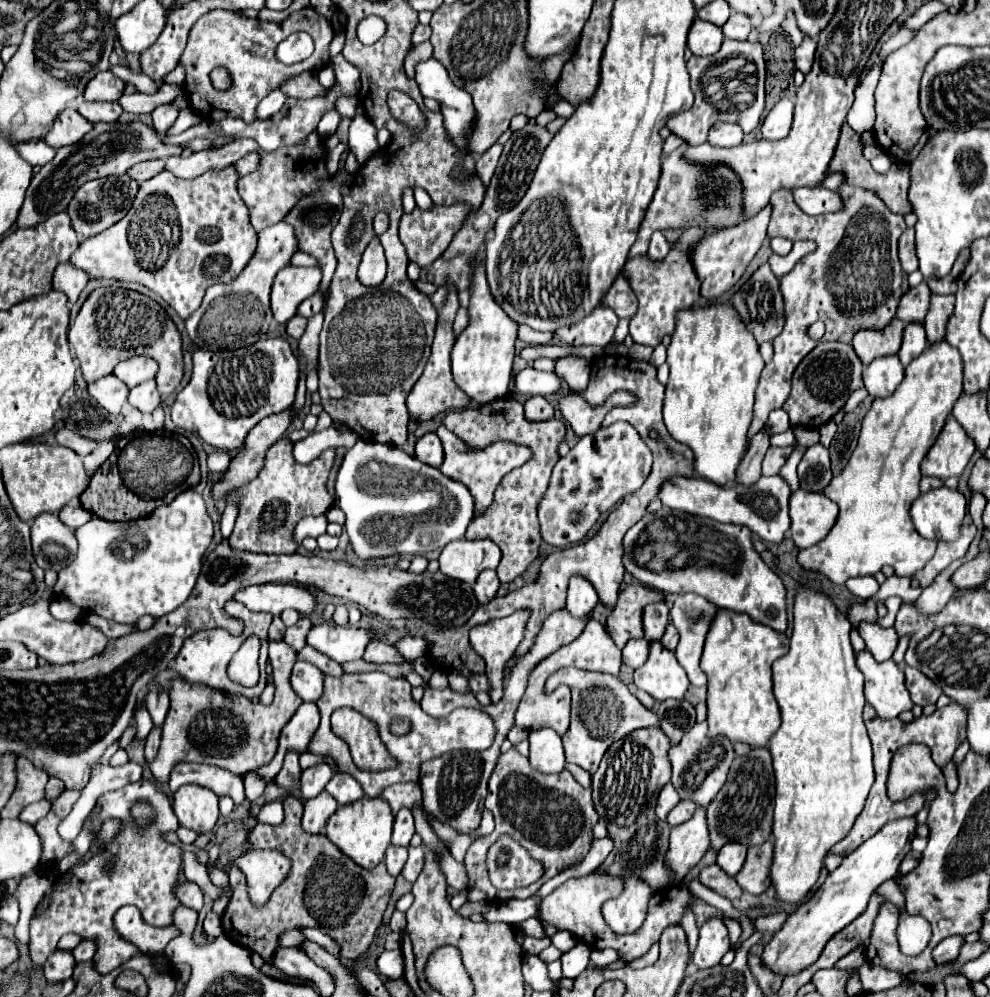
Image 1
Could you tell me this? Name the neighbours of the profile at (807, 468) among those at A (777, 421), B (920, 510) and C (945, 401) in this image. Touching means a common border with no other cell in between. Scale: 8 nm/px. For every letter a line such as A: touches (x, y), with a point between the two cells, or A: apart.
A: apart
B: apart
C: touches (827, 484)

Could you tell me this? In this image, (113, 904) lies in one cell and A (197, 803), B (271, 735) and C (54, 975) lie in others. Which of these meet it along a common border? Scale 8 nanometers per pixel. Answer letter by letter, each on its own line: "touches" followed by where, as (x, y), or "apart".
A: touches (172, 811)
B: touches (159, 783)
C: touches (47, 956)

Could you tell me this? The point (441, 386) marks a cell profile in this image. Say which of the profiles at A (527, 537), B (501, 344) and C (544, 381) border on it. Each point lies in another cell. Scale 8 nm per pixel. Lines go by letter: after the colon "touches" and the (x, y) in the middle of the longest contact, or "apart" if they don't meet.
A: touches (455, 410)
B: touches (452, 373)
C: apart

